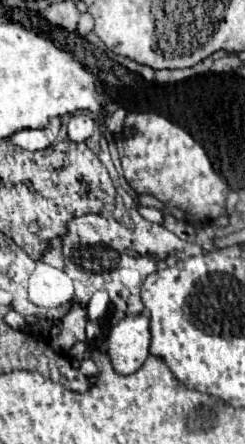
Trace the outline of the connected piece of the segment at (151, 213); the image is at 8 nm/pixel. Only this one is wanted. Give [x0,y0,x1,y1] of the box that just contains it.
[139,206,165,224]

